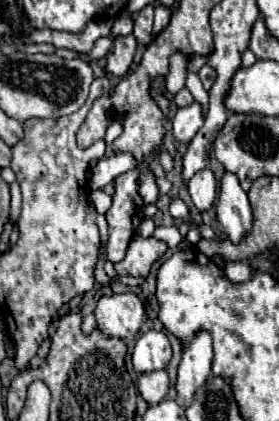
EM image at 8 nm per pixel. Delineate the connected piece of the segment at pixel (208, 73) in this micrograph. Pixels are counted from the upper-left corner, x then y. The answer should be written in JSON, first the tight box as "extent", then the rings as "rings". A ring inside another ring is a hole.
{"extent":[198,64,216,90],"rings":[[[206,64],[206,66],[202,66],[202,68],[200,68],[198,76],[200,76],[200,80],[202,80],[204,88],[206,88],[206,90],[210,90],[210,88],[212,88],[212,84],[214,84],[214,80],[216,80],[216,72],[214,72],[214,68],[210,68],[210,66]]]}

